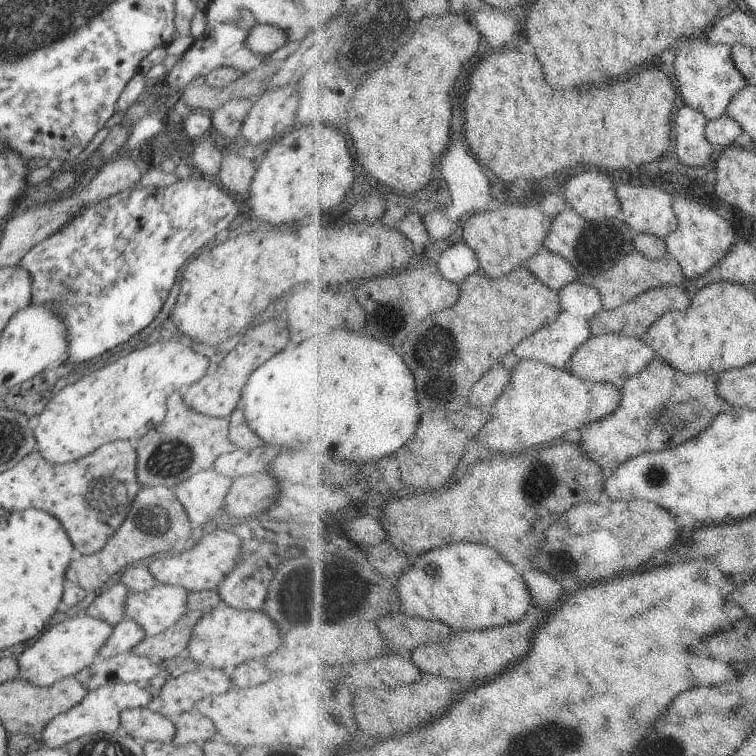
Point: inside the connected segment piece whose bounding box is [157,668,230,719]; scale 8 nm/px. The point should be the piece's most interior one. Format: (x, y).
(178, 694)

